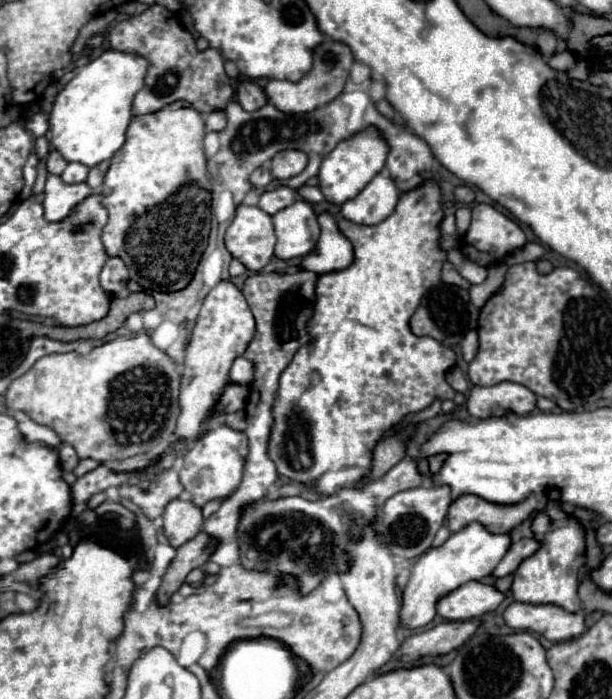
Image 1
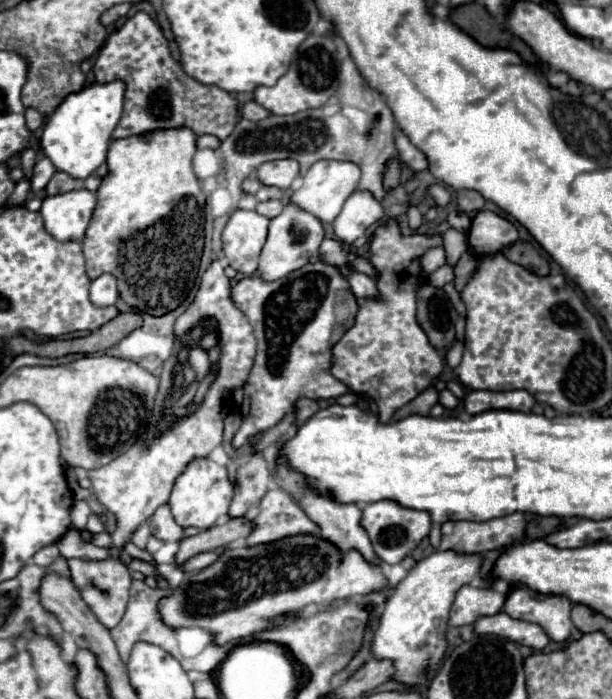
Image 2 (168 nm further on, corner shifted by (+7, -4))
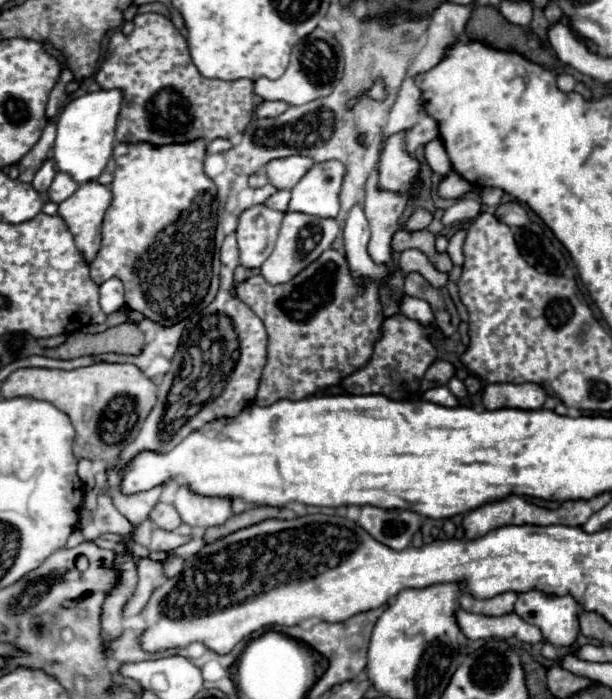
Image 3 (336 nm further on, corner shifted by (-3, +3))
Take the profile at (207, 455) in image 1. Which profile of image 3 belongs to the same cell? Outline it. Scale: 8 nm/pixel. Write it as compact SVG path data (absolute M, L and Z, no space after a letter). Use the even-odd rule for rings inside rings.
M180 486L176 490L174 506L180 512L180 518L188 526L220 526L232 516L232 500L220 496L198 496L188 490L188 486Z

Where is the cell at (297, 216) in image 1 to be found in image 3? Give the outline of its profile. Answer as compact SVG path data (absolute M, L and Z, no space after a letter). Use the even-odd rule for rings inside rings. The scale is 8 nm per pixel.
M286 212L276 246L274 246L272 254L268 256L268 260L262 264L260 274L270 284L282 284L286 280L292 280L302 268L306 268L324 250L328 250L332 246L338 232L340 232L340 224L334 218L320 218L320 216L310 216L310 214L302 214L302 212Z

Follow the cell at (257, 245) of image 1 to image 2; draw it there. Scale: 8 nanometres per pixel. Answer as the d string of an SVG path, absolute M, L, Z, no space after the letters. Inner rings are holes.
M234 211L222 231L224 255L236 271L252 275L258 269L258 257L266 243L268 217L256 211Z

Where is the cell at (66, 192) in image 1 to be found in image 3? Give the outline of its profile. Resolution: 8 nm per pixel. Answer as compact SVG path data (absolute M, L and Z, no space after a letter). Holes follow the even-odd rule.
M92 180L82 184L70 198L58 204L58 214L72 232L78 250L84 252L86 262L92 262L98 254L102 216L110 202L110 188Z

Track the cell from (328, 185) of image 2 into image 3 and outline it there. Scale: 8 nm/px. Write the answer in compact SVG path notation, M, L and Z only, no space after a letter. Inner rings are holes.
M338 160L314 164L292 188L290 212L336 218L340 212L340 190L346 168Z

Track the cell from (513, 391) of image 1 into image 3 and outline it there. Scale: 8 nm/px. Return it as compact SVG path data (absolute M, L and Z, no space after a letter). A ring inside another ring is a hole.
M488 384L482 392L482 402L488 410L494 408L522 408L538 410L546 400L540 384Z

